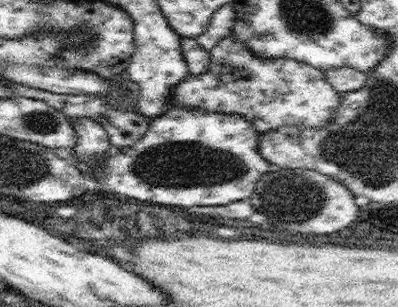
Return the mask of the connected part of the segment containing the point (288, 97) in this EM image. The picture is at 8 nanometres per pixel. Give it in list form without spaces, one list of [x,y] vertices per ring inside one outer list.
[[[225,36],[209,52],[210,66],[200,76],[189,74],[171,92],[170,106],[203,108],[208,112],[241,114],[256,130],[265,133],[274,129],[326,126],[334,117],[341,101],[341,93],[336,92],[325,79],[325,71],[294,59],[267,59],[256,56],[245,44],[233,36]]]

